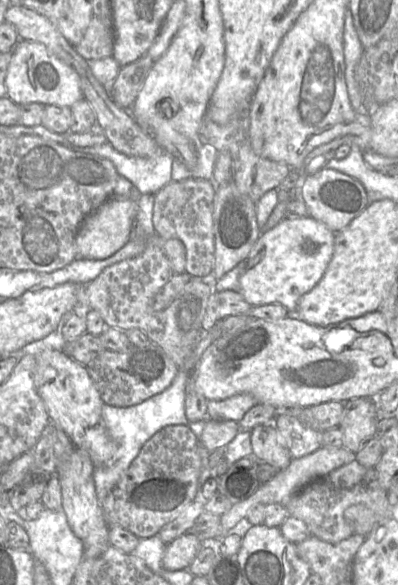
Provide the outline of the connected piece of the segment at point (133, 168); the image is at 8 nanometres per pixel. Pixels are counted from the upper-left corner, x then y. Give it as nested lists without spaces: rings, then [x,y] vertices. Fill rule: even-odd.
[[[109,143],[86,147],[86,150],[75,145],[65,147],[110,160],[118,174],[129,180],[141,194],[155,194],[172,181],[174,158],[167,152],[156,157],[133,157],[118,152]]]

